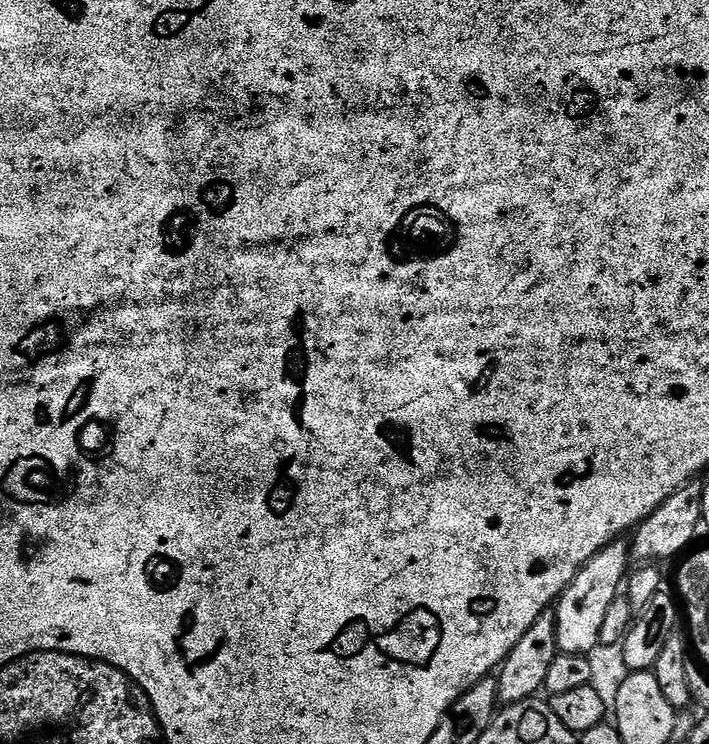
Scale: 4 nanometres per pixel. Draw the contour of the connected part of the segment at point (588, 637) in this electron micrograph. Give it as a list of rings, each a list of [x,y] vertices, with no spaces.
[[[618,539],[608,544],[598,554],[587,560],[578,574],[571,580],[570,586],[556,603],[556,641],[559,652],[591,655],[600,644],[603,619],[606,618],[607,607],[620,594],[626,570],[630,565],[631,549],[625,539]]]

